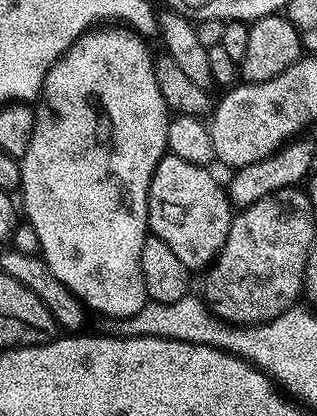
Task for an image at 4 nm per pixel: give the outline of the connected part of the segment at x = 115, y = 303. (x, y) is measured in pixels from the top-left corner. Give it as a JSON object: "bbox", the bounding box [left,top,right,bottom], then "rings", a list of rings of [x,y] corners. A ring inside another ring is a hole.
{"bbox":[19,27,171,319],"rings":[[[93,27],[82,34],[80,39],[64,53],[47,71],[45,82],[41,88],[40,104],[45,104],[45,110],[37,113],[35,131],[31,135],[31,147],[19,159],[21,167],[21,183],[19,186],[20,200],[23,202],[23,213],[27,216],[27,224],[35,227],[35,235],[39,235],[41,244],[40,256],[51,267],[55,279],[74,293],[80,301],[85,302],[86,310],[102,313],[105,319],[130,317],[143,308],[146,303],[143,271],[139,267],[139,255],[143,251],[143,243],[149,233],[149,184],[153,178],[155,167],[166,156],[167,127],[171,114],[165,105],[163,95],[159,91],[157,82],[157,67],[154,54],[149,54],[146,38],[133,32],[128,27],[113,27],[117,29],[103,29],[107,27]]]}

